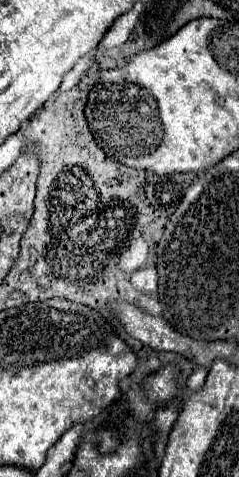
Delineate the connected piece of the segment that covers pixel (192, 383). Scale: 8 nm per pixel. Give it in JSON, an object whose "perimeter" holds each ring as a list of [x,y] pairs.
{"perimeter":[[[197,367],[191,375],[189,375],[189,379],[187,379],[187,385],[185,385],[185,391],[189,389],[189,393],[197,393],[203,385],[205,385],[205,377],[207,377],[207,369],[205,367]]]}

